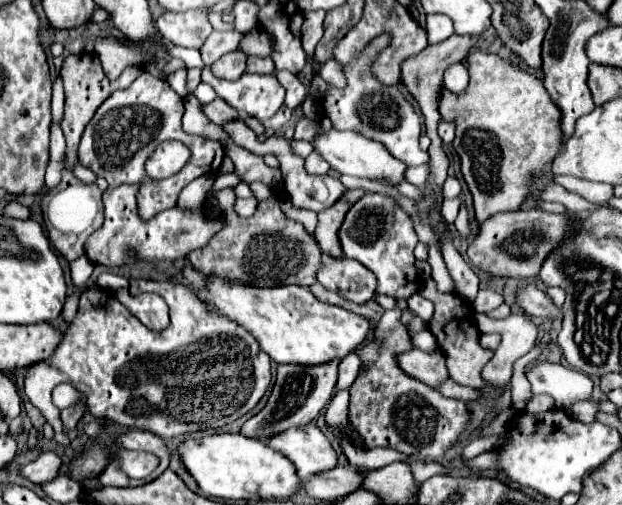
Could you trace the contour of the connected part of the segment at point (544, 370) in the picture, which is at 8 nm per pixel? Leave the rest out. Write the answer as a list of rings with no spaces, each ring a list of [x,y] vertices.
[[[536,361],[526,369],[532,393],[546,393],[554,397],[558,409],[570,409],[576,401],[590,399],[592,381],[586,373],[560,363]]]

